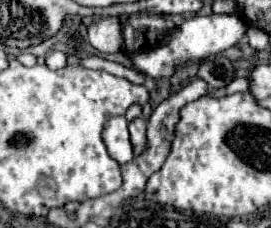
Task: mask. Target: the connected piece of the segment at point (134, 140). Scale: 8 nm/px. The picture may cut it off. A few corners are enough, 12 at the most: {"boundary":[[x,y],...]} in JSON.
{"boundary":[[145,120],[129,122],[129,134],[135,156],[147,148]]}

